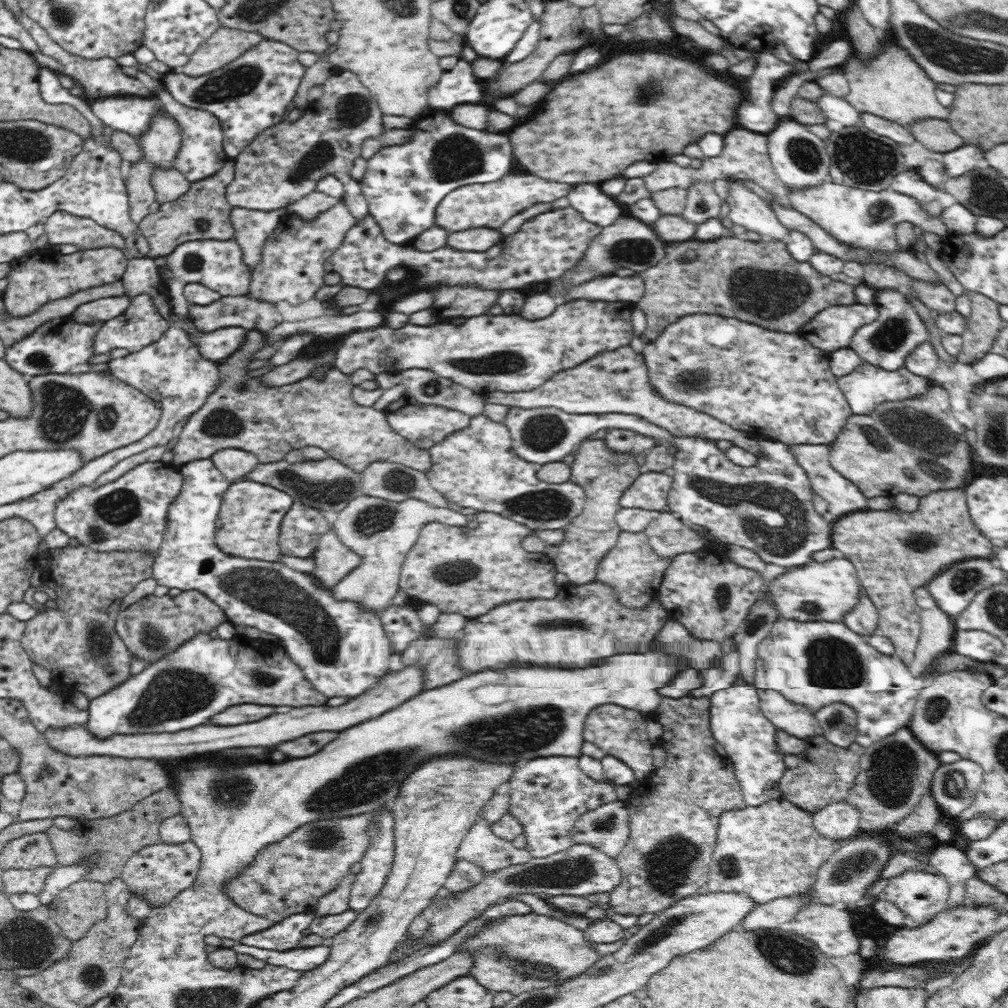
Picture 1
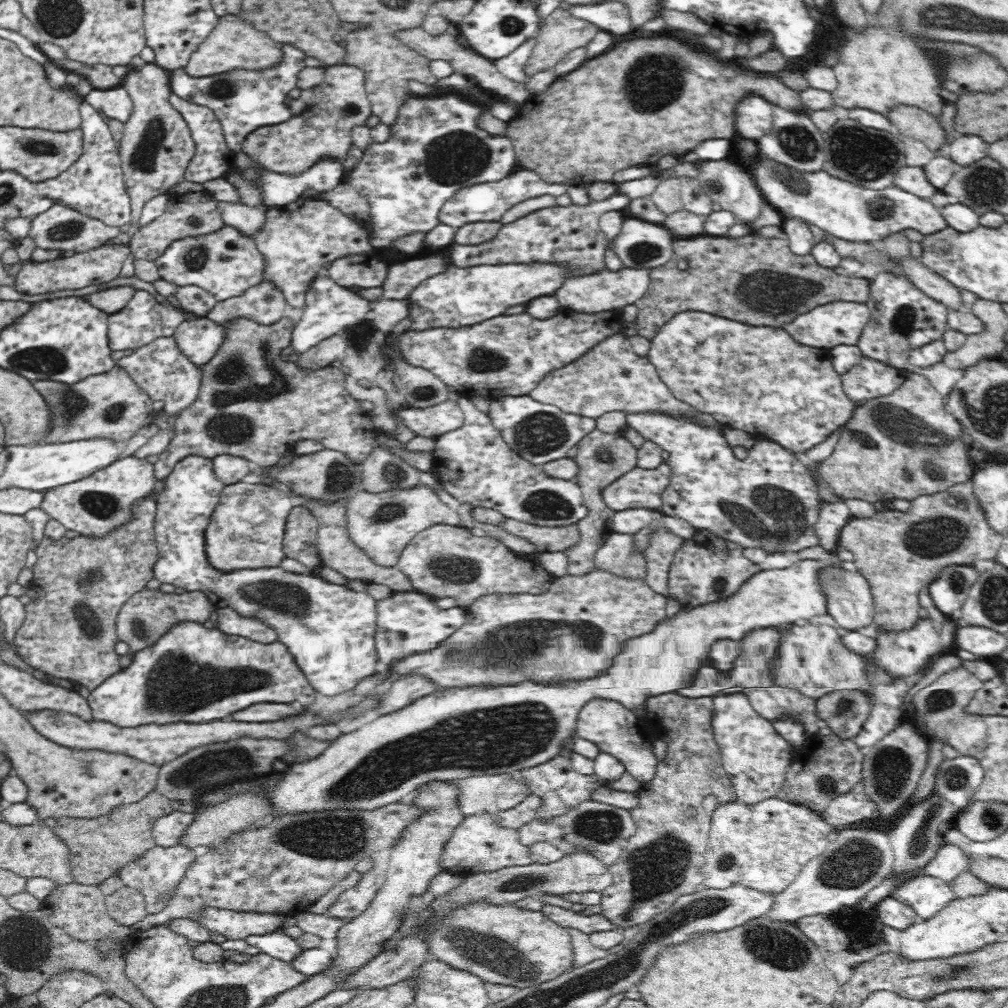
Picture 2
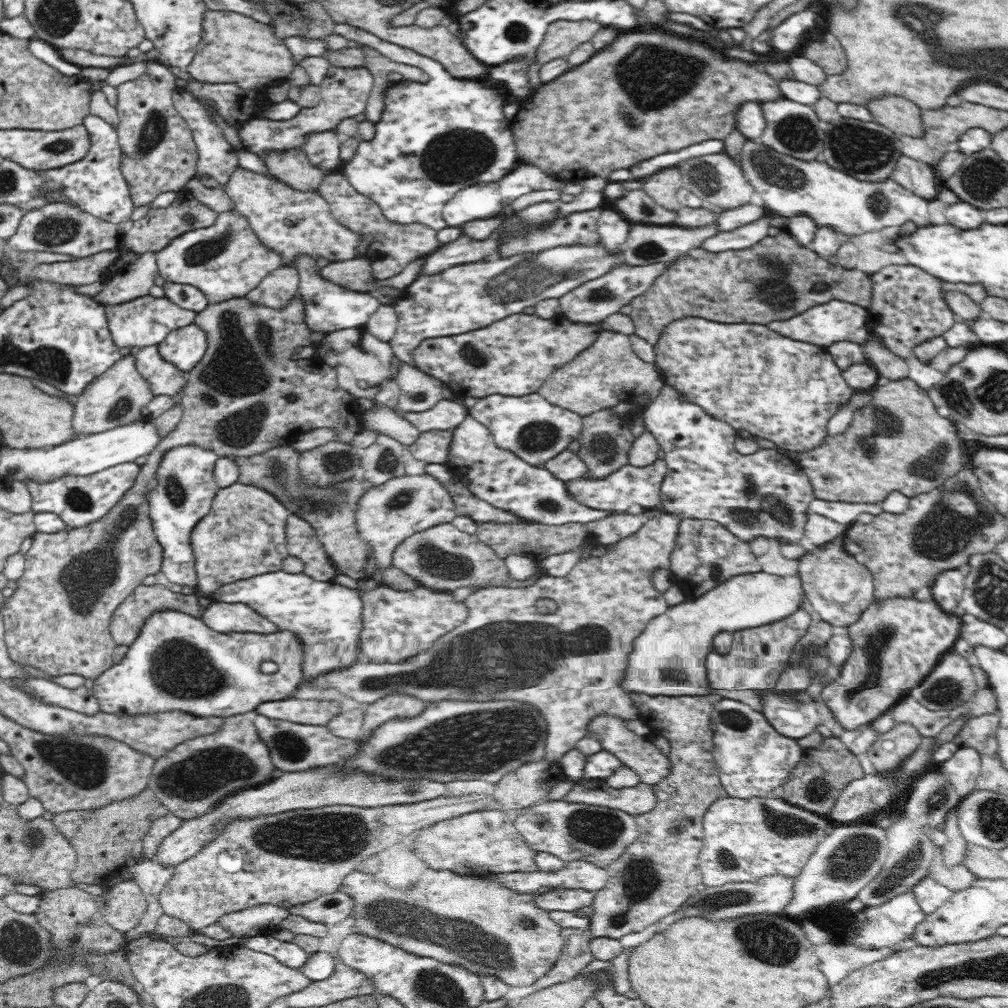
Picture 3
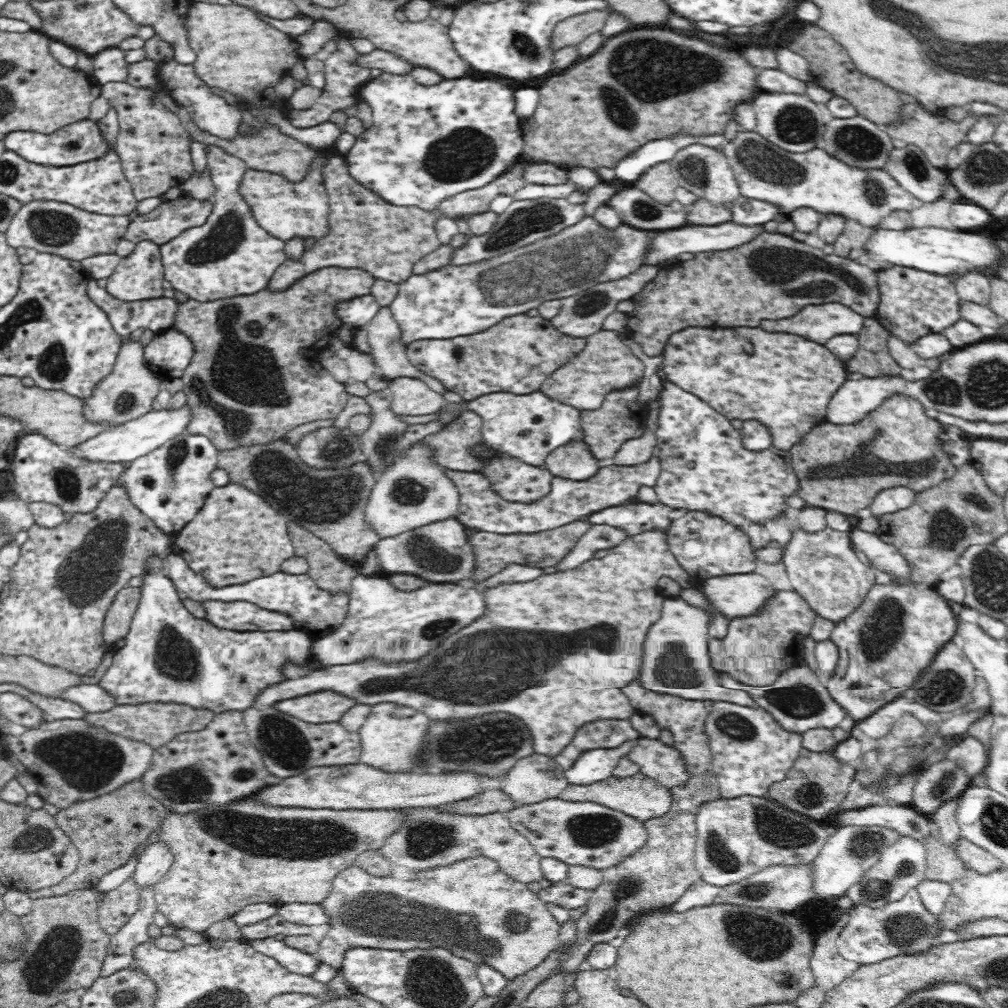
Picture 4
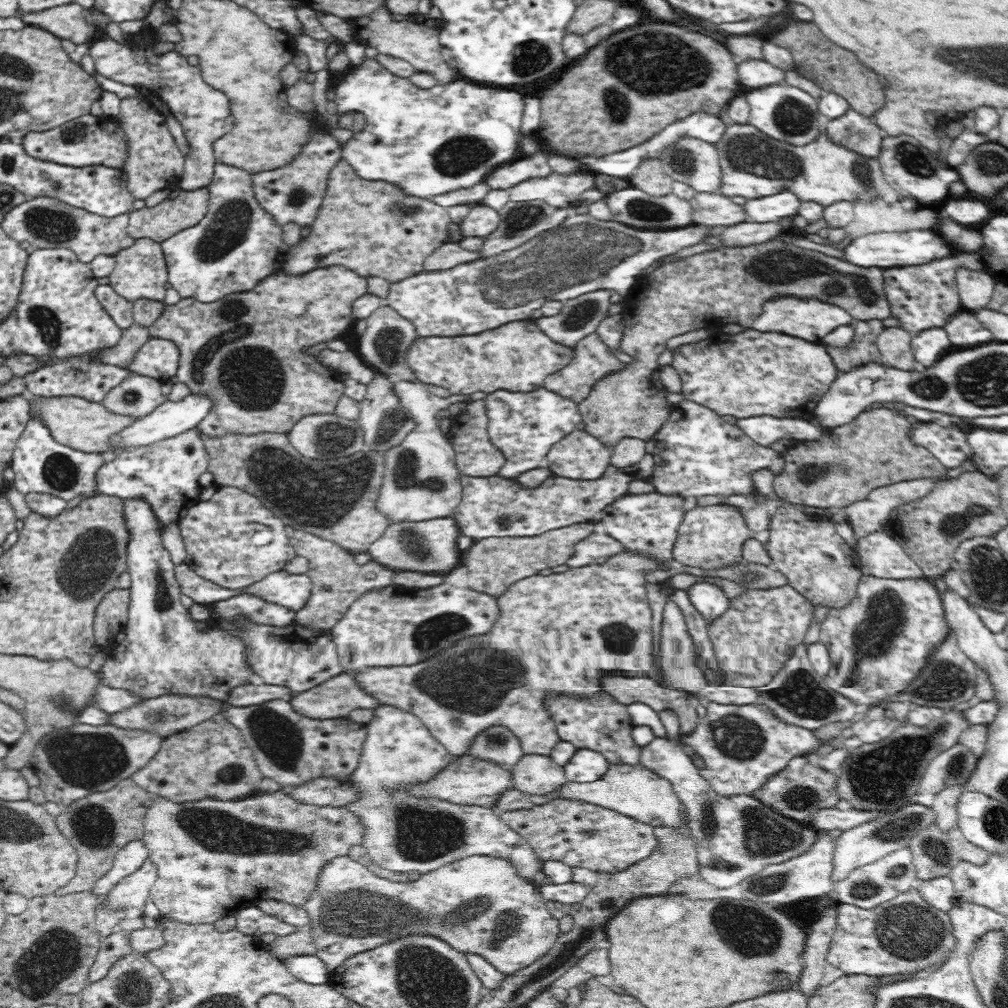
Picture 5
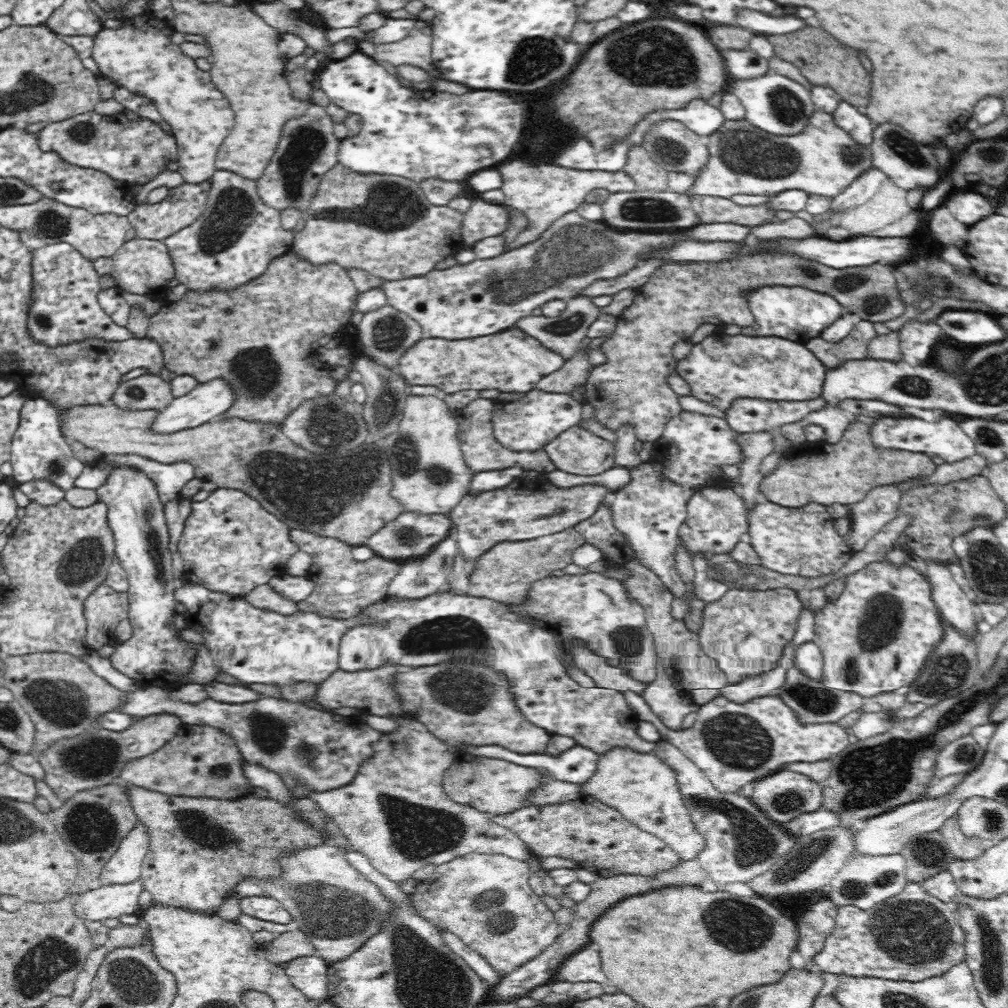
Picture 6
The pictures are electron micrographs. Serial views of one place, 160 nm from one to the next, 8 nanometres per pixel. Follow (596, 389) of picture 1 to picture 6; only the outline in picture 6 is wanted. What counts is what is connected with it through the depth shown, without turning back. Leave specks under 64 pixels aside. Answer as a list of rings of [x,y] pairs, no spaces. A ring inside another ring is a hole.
[[[584,337],[582,342],[578,344],[579,348],[575,356],[566,359],[564,366],[558,371],[554,371],[549,376],[542,378],[538,382],[537,389],[543,392],[571,395],[573,391],[585,387],[590,371],[596,368],[590,362],[590,351],[587,348],[591,341],[592,338]]]

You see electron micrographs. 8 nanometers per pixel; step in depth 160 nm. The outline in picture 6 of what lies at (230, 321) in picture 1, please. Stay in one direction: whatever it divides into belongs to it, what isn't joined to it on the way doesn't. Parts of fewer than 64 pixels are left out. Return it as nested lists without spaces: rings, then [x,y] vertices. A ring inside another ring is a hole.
[[[336,163],[320,181],[305,213],[305,226],[295,233],[292,252],[315,265],[336,263],[345,269],[365,270],[383,280],[395,281],[424,276],[439,260],[464,248],[461,240],[463,214],[446,206],[432,204],[422,187],[406,177],[359,173]]]

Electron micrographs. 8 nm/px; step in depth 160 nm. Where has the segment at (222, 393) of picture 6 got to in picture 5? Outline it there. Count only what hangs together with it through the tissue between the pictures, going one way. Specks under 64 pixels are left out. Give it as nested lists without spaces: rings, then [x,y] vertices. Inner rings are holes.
[[[207,394],[186,396],[178,402],[164,401],[147,416],[135,419],[130,427],[112,436],[112,444],[120,446],[120,450],[148,446],[170,437],[181,435],[182,432],[197,429],[197,425],[212,411],[213,401]]]

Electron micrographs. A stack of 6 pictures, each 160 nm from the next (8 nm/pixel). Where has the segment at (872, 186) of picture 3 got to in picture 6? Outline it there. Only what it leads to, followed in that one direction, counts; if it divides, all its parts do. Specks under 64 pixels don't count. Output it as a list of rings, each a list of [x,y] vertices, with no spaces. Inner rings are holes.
[[[822,110],[814,111],[807,121],[806,128],[794,136],[774,136],[756,128],[746,119],[726,121],[720,130],[711,134],[707,140],[710,150],[707,164],[695,177],[689,195],[722,196],[730,198],[734,194],[758,194],[770,196],[770,192],[784,192],[784,190],[801,190],[809,195],[830,197],[844,192],[856,178],[867,173],[873,166],[872,154],[869,147],[859,145],[842,128],[834,123],[833,115]]]

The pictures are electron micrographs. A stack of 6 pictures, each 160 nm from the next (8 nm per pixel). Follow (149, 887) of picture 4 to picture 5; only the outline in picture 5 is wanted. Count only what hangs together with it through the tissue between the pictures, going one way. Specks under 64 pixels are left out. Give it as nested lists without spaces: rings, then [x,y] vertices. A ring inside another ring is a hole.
[[[121,930],[119,934],[111,934],[101,939],[99,951],[96,955],[96,962],[90,968],[88,982],[102,980],[117,961],[136,952],[136,950],[133,950],[131,942],[129,942],[129,936],[130,932]]]

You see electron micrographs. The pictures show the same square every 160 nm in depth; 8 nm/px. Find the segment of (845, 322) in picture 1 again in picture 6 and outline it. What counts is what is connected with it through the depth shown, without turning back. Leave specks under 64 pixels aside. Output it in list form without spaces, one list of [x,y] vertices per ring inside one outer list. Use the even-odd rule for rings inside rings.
[[[763,285],[762,288],[751,290],[747,298],[747,304],[750,304],[756,318],[753,328],[760,330],[760,336],[779,336],[802,344],[806,344],[810,338],[820,337],[825,328],[848,313],[833,296],[814,292],[801,285]]]

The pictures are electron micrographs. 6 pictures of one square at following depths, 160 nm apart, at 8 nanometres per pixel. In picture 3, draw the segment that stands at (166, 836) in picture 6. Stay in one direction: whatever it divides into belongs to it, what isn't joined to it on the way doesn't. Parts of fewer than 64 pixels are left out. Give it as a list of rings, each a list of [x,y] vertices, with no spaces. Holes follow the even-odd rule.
[[[470,796],[438,797],[437,799],[412,804],[397,804],[372,808],[351,807],[346,804],[340,804],[320,808],[304,808],[283,813],[274,813],[273,815],[268,816],[235,818],[233,821],[224,822],[224,828],[220,830],[220,833],[208,842],[207,845],[204,845],[203,849],[199,850],[195,856],[192,856],[191,858],[188,858],[188,860],[176,865],[174,876],[170,877],[170,880],[167,881],[166,886],[164,886],[162,892],[160,892],[158,897],[159,904],[163,913],[183,920],[186,924],[188,924],[188,926],[190,926],[190,928],[193,928],[196,931],[213,925],[216,923],[216,920],[229,912],[238,912],[246,908],[254,908],[254,906],[264,906],[268,904],[278,906],[289,911],[292,906],[300,906],[302,904],[312,902],[312,900],[320,898],[320,896],[330,895],[337,892],[339,886],[342,884],[343,878],[354,874],[356,872],[356,867],[358,867],[358,865],[370,855],[376,855],[379,852],[384,851],[387,846],[394,846],[405,839],[409,840],[415,833],[420,832],[426,827],[430,827],[430,825],[450,820],[457,816],[462,816],[463,814],[472,812],[473,810],[480,810],[480,808],[484,808],[484,805],[488,804],[488,802],[490,802],[490,799],[486,797],[477,797],[476,799],[472,799]]]

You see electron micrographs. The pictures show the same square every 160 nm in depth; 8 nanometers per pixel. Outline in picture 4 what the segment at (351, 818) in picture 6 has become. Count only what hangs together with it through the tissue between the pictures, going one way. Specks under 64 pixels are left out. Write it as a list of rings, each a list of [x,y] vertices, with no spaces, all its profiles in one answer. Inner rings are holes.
[[[380,703],[372,705],[370,714],[359,728],[361,740],[361,762],[379,771],[417,772],[418,752],[424,746],[426,728],[430,719],[424,712],[412,707],[403,707],[396,703]],[[440,808],[402,809],[399,812],[403,815],[403,827],[380,846],[383,855],[397,865],[420,872],[475,857],[486,857],[496,861],[501,872],[511,879],[526,884],[544,883],[541,857],[522,833],[511,828],[507,815],[502,812],[461,815]]]

